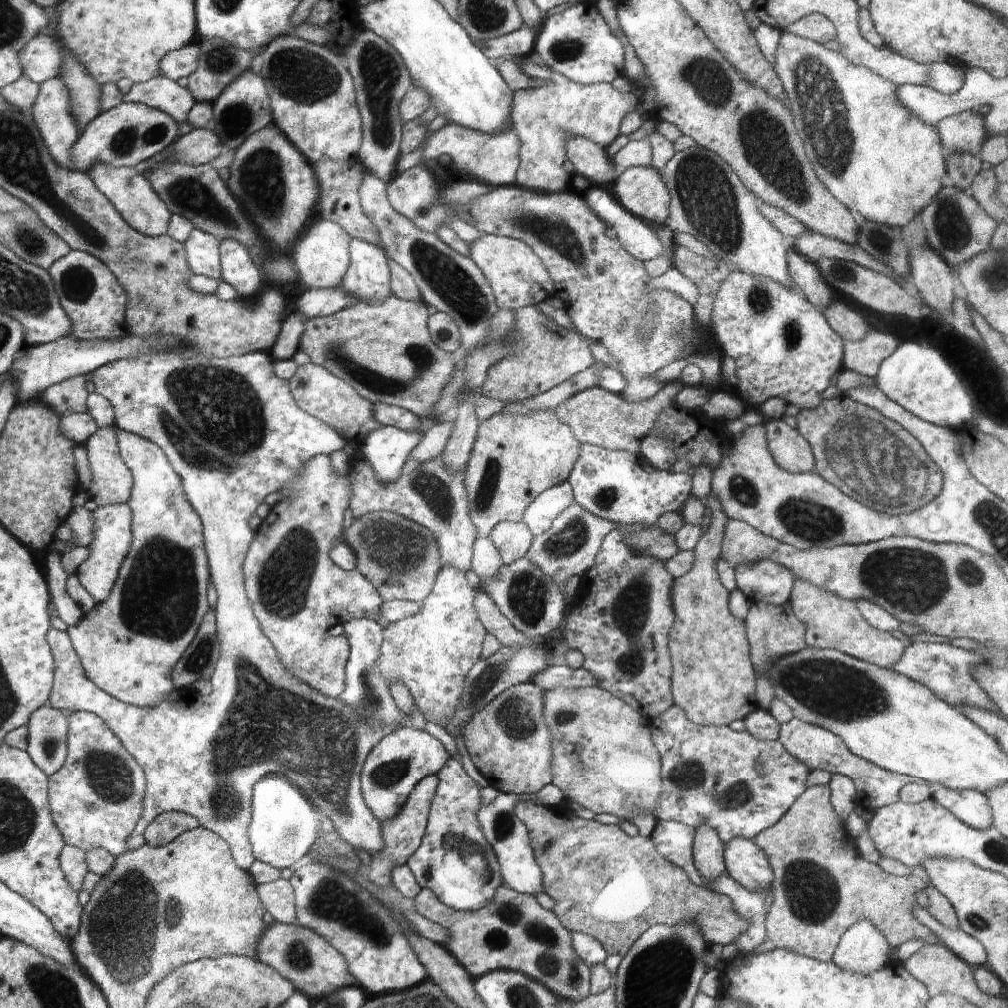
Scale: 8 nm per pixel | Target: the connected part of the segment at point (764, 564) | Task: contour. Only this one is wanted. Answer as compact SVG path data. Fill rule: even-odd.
M768 558L756 564L738 564L734 572L737 588L744 592L750 602L764 600L766 604L774 606L788 602L796 578L788 568Z

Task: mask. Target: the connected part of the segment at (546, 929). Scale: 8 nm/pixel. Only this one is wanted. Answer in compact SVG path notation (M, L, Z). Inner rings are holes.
M502 883L490 904L474 911L459 911L438 900L432 890L421 888L414 906L422 916L446 928L450 940L445 948L474 979L492 970L508 969L526 974L556 996L572 1003L591 994L591 968L572 948L572 932L562 926L556 914L544 909L535 896L520 894Z

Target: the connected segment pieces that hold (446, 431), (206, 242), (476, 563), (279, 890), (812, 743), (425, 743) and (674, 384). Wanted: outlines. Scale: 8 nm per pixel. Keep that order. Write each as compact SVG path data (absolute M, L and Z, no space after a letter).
M442 421L441 424L430 428L426 432L426 436L418 442L418 446L410 452L409 458L412 460L418 460L420 464L424 462L430 462L434 456L441 454L448 444L448 438L452 434L452 428L454 428L454 421Z
M198 228L190 232L183 246L192 274L221 278L219 242L214 234L206 234Z
M477 535L472 546L471 569L476 572L478 578L488 580L496 576L496 572L503 566L500 553L488 536Z
M278 879L270 884L260 883L256 892L268 914L280 924L296 924L295 896L290 881Z
M792 719L789 722L779 724L779 726L779 741L792 758L800 760L809 771L820 769L829 772L831 775L842 774L842 776L848 776L854 782L857 805L865 811L873 813L880 808L884 808L884 806L900 802L902 787L920 781L908 775L892 773L872 762L868 762L862 756L852 754L846 748L846 744L842 742L842 738L838 738L836 734L832 734L832 732L820 728L820 726L812 726L812 724L806 724L806 722L798 719Z
M404 726L389 733L374 746L361 770L360 780L366 806L380 822L392 820L408 800L414 786L427 776L437 775L451 757L444 744L427 731Z
M676 381L666 382L662 390L644 402L628 402L622 396L612 394L602 387L594 386L592 388L582 390L578 394L574 394L568 400L558 405L554 414L558 416L560 422L564 422L572 434L576 436L578 442L582 444L588 443L604 450L624 450L630 452L634 456L641 452L641 442L647 436L656 416L674 405L676 394L680 392L681 384Z

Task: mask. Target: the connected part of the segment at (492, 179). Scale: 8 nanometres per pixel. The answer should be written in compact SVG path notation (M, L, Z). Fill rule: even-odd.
M414 118L403 125L403 137L401 140L400 154L410 154L421 144L423 144L423 154L421 162L427 165L430 160L437 160L442 154L448 154L451 160L449 172L460 177L456 172L462 170L470 178L478 178L488 186L512 186L515 184L516 173L520 166L520 136L514 128L514 122L508 122L504 130L498 130L498 134L488 136L484 132L472 130L472 128L462 128L458 124L447 124L430 133L428 124L422 124L420 118Z

